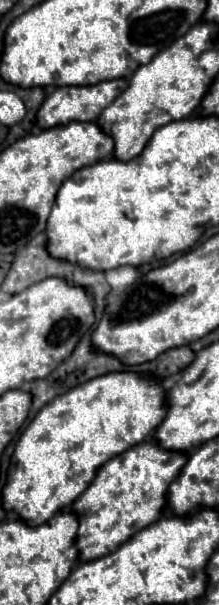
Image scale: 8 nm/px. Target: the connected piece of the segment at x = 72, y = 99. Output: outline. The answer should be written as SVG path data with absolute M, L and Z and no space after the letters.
M119 78L119 80L107 80L107 82L99 82L95 86L63 86L63 88L55 88L45 102L41 104L39 112L37 112L37 126L39 128L55 128L67 122L95 122L99 118L99 114L103 112L103 108L107 108L123 90L127 88L127 80Z

